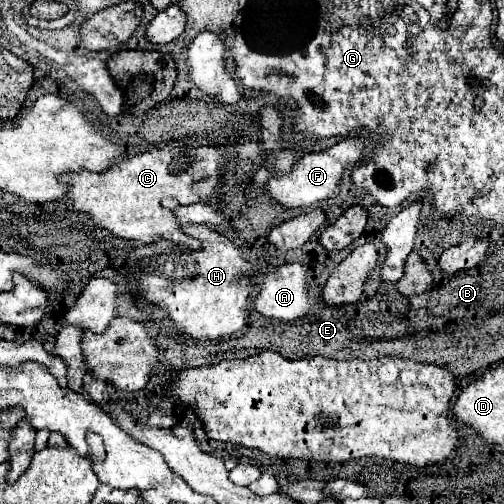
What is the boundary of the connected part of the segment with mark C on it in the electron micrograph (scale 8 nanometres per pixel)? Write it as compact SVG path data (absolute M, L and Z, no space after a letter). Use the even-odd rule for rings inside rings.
M184 145L162 147L136 155L132 161L122 161L114 165L112 171L66 173L60 177L60 181L70 185L68 197L72 205L78 211L90 213L96 225L112 231L116 237L142 241L142 243L156 243L160 239L168 239L178 245L186 245L190 249L200 249L198 239L188 237L180 231L176 215L172 215L172 211L162 207L162 199L172 197L178 199L180 205L206 203L212 197L212 191L217 189L214 180L220 179L226 171L226 167L210 167L210 163L224 165L236 156L234 146L198 145L194 149L188 149ZM120 223L122 227L118 227Z

